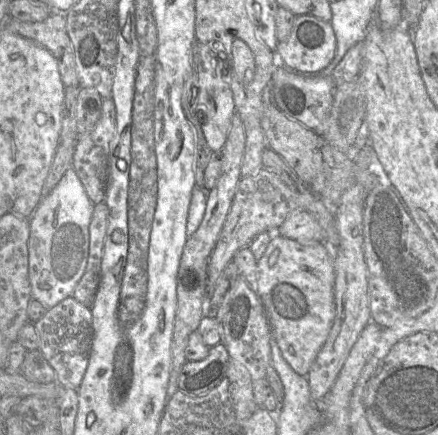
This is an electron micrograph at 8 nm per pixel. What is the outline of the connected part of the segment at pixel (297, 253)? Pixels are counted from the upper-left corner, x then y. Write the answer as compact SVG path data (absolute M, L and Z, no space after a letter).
M273 234L261 259L257 260L256 290L286 362L307 377L325 345L336 315L335 264L324 242L298 242Z

